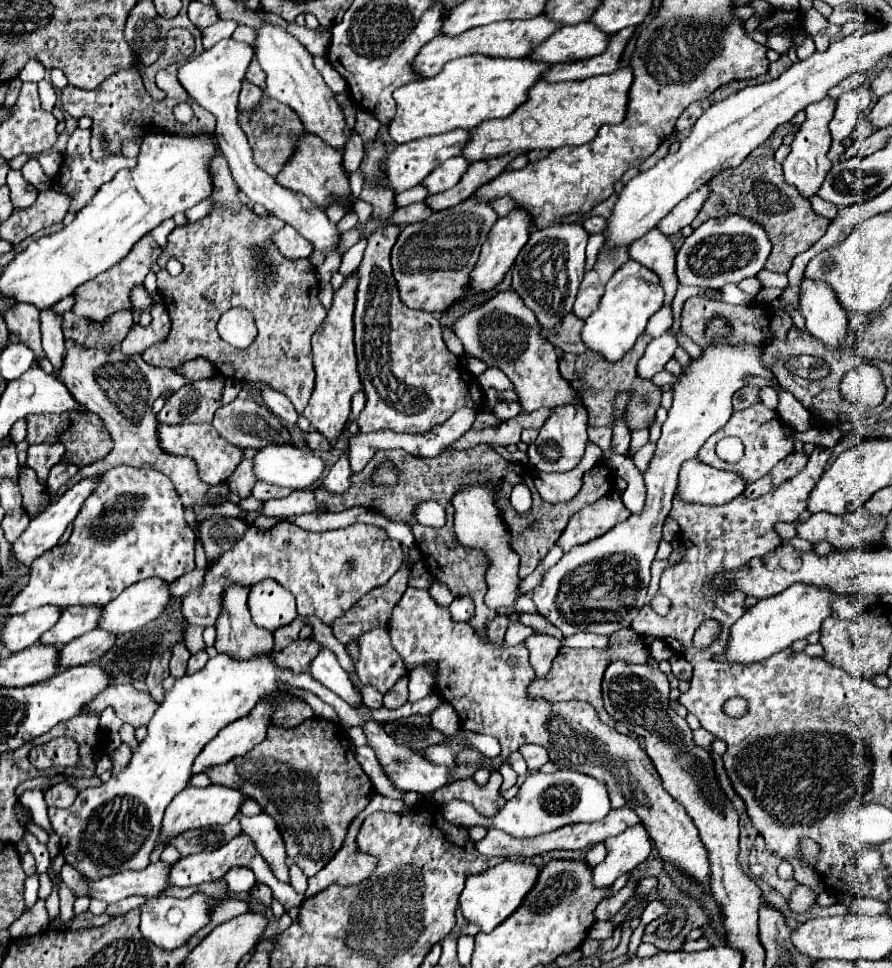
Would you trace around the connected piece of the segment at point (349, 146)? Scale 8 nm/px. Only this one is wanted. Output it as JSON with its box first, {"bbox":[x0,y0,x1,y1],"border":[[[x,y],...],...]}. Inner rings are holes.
{"bbox":[343,131,364,174],"border":[[[356,131],[347,142],[343,155],[343,167],[348,174],[355,172],[364,156],[363,142]]]}

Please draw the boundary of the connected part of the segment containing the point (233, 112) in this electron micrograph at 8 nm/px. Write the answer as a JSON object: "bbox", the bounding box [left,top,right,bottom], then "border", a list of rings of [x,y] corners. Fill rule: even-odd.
{"bbox":[179,38,341,282],"border":[[[233,38],[221,40],[215,46],[211,46],[209,50],[205,50],[203,54],[199,54],[197,58],[193,58],[191,62],[183,64],[179,68],[179,82],[199,106],[209,110],[217,118],[215,132],[219,136],[221,152],[229,162],[229,170],[231,170],[233,180],[237,182],[239,190],[243,190],[253,204],[265,206],[273,216],[285,220],[301,236],[305,236],[309,242],[313,242],[313,246],[317,250],[325,252],[327,258],[325,258],[323,266],[319,268],[319,276],[321,276],[319,280],[329,282],[331,274],[337,272],[339,264],[341,264],[341,254],[335,252],[335,244],[339,240],[339,232],[337,232],[335,224],[329,222],[327,214],[321,208],[317,208],[313,202],[309,202],[307,196],[291,192],[291,190],[279,186],[273,176],[265,174],[265,170],[261,170],[253,162],[253,150],[251,150],[251,146],[249,146],[249,142],[245,138],[245,132],[241,130],[239,122],[237,122],[237,98],[239,98],[241,82],[245,80],[245,70],[249,68],[249,62],[253,60],[253,54],[255,52],[253,52],[251,44],[237,42]]]}

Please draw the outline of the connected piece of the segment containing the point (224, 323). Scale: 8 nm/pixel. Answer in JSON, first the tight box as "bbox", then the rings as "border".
{"bbox":[217,308,257,349],"border":[[[245,308],[227,310],[221,316],[221,320],[217,324],[217,330],[219,330],[219,336],[225,342],[240,349],[248,348],[257,336],[253,316]]]}

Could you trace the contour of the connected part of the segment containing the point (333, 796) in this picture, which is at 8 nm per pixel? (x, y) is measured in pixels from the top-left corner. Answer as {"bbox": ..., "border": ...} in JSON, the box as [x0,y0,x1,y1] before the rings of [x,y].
{"bbox":[205,718,373,876],"border":[[[323,718],[305,720],[301,722],[301,726],[295,728],[271,724],[267,738],[257,748],[249,750],[249,754],[241,758],[229,760],[227,764],[211,766],[205,774],[213,784],[239,788],[253,800],[257,800],[263,810],[275,818],[287,846],[287,856],[307,876],[315,876],[335,856],[335,852],[341,848],[349,822],[367,806],[367,794],[373,790],[371,780],[353,758],[353,744],[349,742],[349,734],[341,730],[339,724]]]}

